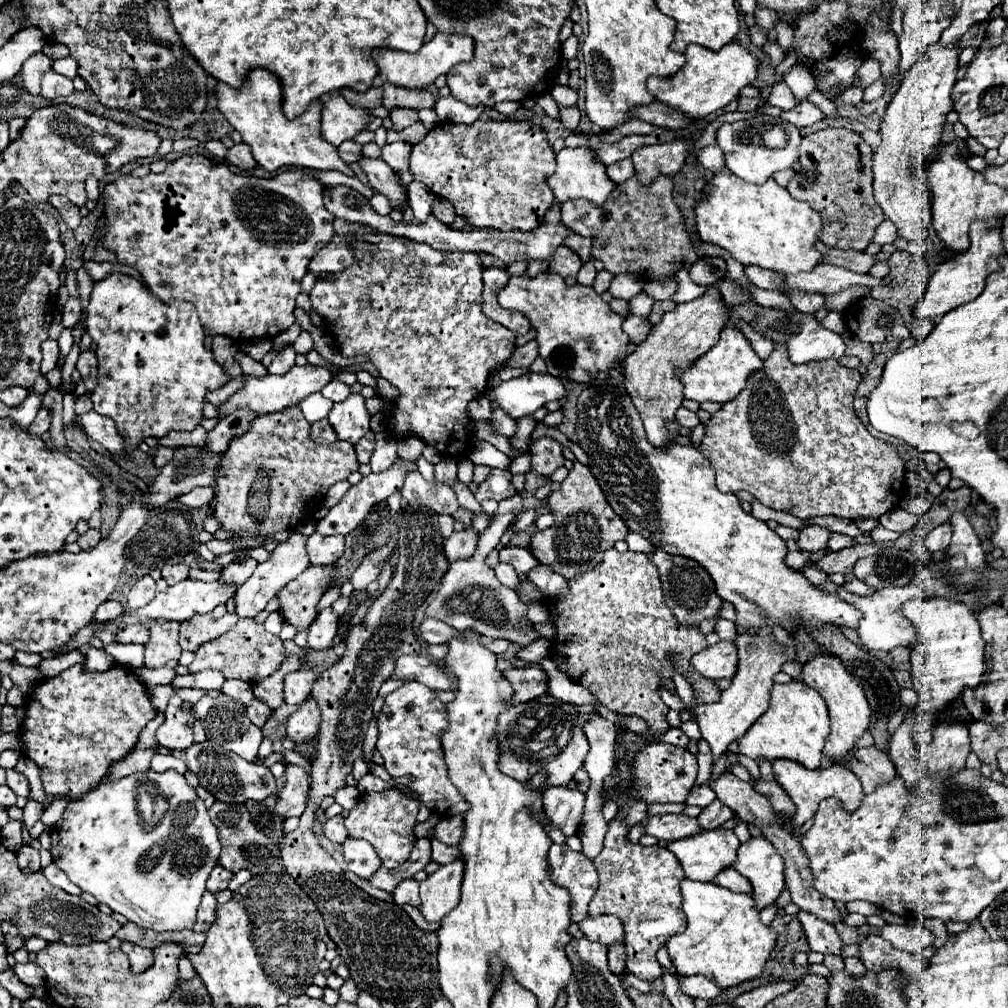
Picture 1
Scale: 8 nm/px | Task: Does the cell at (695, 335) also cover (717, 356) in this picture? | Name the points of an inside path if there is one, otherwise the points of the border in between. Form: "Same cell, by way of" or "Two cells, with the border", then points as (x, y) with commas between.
Two cells, with the border (689, 368), (697, 360), (700, 360), (702, 358), (702, 355), (705, 355), (713, 347), (713, 344), (717, 343), (720, 333), (727, 327)

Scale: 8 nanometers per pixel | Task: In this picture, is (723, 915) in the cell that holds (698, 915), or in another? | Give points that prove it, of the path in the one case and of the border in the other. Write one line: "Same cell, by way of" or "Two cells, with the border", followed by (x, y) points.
Same cell, by way of (709, 911)

